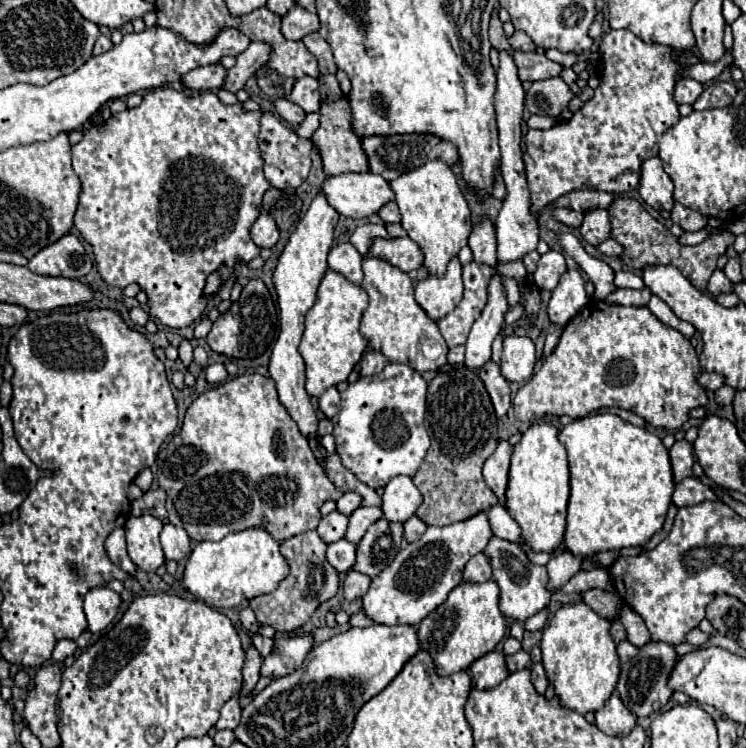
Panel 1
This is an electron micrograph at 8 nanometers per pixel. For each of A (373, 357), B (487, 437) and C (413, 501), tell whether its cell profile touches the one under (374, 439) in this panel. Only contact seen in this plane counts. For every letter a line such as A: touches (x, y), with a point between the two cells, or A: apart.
A: touches (375, 373)
B: touches (426, 429)
C: touches (393, 477)

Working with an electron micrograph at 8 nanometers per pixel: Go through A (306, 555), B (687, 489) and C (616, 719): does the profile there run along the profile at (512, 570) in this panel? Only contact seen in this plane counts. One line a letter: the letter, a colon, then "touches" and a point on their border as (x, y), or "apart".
A: apart
B: apart
C: apart

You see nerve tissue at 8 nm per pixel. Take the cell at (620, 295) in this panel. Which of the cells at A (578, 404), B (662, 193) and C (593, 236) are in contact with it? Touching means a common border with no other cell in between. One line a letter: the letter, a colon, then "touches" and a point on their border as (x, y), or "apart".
A: touches (624, 305)
B: apart
C: apart

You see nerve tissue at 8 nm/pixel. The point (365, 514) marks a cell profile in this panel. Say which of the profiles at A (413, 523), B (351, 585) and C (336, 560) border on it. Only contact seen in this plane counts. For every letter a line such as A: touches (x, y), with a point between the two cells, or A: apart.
A: apart
B: apart
C: touches (350, 540)

